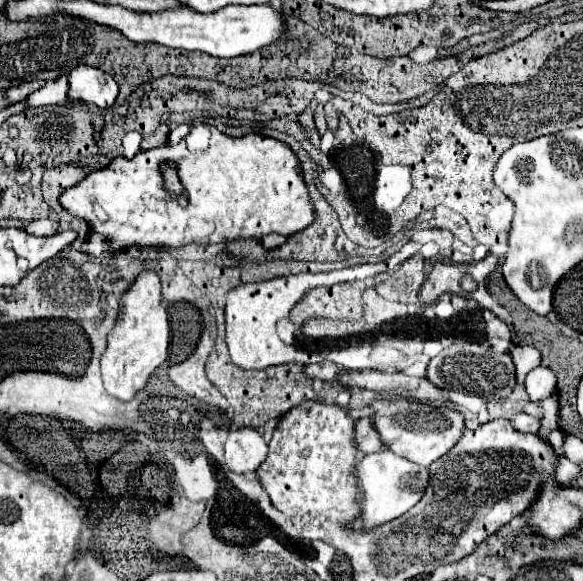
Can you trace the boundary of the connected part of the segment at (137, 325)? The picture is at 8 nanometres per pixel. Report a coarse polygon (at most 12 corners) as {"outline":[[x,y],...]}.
{"outline":[[160,278],[122,294],[102,354],[108,394],[132,400],[168,358]]}

